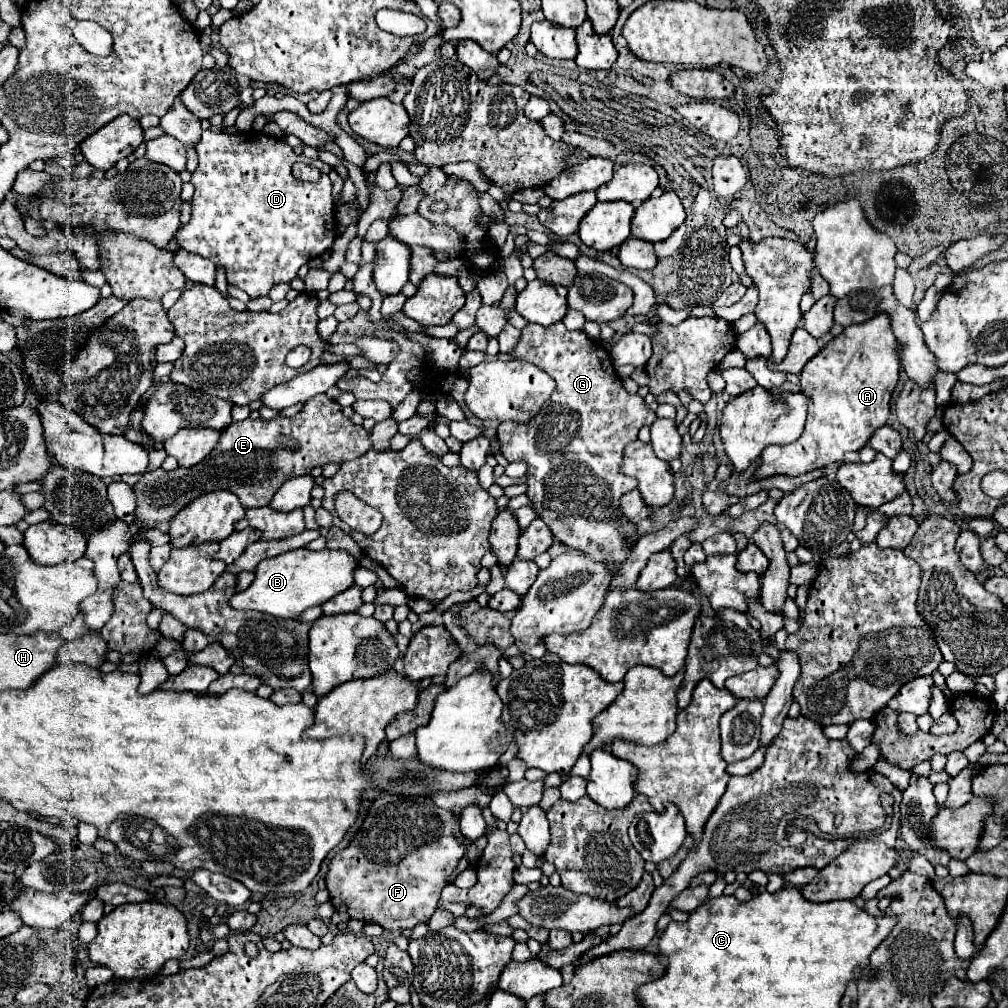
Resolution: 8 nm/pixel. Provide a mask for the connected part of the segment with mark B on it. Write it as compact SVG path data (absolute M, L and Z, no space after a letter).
M296 549L290 553L282 553L278 557L270 557L262 561L256 569L254 583L246 591L236 593L230 605L234 609L252 609L252 611L270 613L274 617L294 619L308 607L322 605L328 599L352 587L356 569L358 569L358 561L342 549L338 551L334 549L322 549L322 551Z

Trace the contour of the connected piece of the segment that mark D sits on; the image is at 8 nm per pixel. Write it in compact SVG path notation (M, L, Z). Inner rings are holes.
M214 129L204 131L200 143L196 145L196 153L200 165L192 173L192 185L196 187L192 219L188 225L178 229L174 241L190 253L198 253L216 265L224 265L230 285L240 287L250 297L266 297L276 283L290 283L304 263L332 249L338 225L334 219L332 185L328 179L330 167L326 163L296 155L288 143L268 137L260 131L238 135L226 135L224 131ZM298 161L316 165L322 177L314 183L296 179L292 175L292 165Z

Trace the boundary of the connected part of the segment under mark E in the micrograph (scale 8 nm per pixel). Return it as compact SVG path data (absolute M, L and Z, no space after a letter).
M326 395L312 397L304 409L292 417L278 417L272 421L244 419L232 423L230 429L222 431L218 445L194 469L164 471L156 469L144 473L134 485L138 499L136 521L154 527L158 521L170 521L184 505L210 491L232 491L238 495L246 509L270 505L274 493L288 479L308 475L314 467L326 463L342 463L364 455L370 449L368 431L362 425L354 425L342 415L336 401Z

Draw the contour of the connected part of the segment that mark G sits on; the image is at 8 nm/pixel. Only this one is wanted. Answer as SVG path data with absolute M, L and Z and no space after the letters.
M528 323L522 329L518 345L510 351L510 357L530 361L536 367L544 369L556 381L556 389L550 395L548 403L528 423L504 421L498 427L502 455L508 461L524 461L528 465L526 495L532 501L538 517L550 527L552 535L564 545L590 555L594 561L604 563L612 571L618 571L620 565L628 559L634 543L638 541L636 525L628 521L620 511L620 497L638 485L634 477L626 477L620 473L622 449L630 441L636 441L640 427L652 425L656 421L656 415L644 405L644 399L640 395L626 393L622 381L614 371L608 351L588 339L584 331L568 331L564 323L554 323L550 327Z

